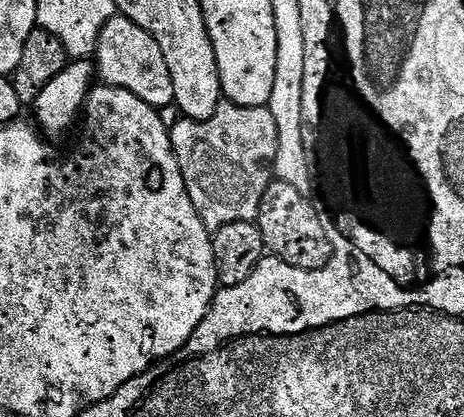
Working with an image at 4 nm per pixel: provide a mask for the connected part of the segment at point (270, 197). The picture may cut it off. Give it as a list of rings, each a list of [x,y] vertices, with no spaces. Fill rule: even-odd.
[[[277,181],[268,185],[256,222],[264,237],[266,250],[273,258],[281,259],[289,267],[309,271],[321,271],[330,264],[334,254],[328,233],[324,233],[324,225],[320,225],[320,217],[316,217],[316,209],[311,200],[296,193],[292,185]]]

